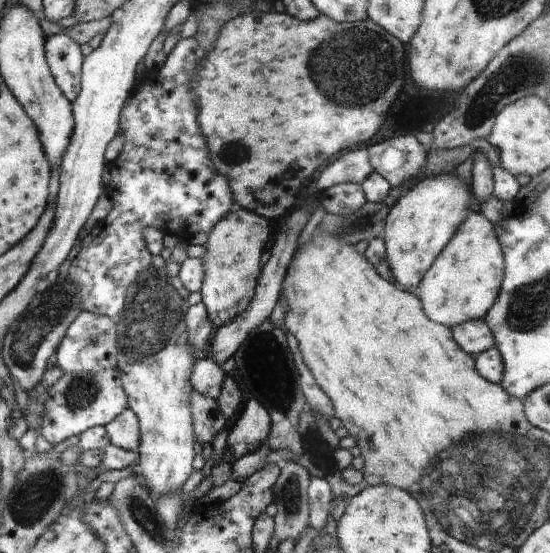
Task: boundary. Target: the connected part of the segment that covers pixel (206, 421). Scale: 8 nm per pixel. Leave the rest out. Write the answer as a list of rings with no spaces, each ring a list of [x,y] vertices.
[[[192,388],[190,407],[195,436],[202,443],[211,443],[215,435],[225,428],[226,418],[220,411],[218,401]]]

